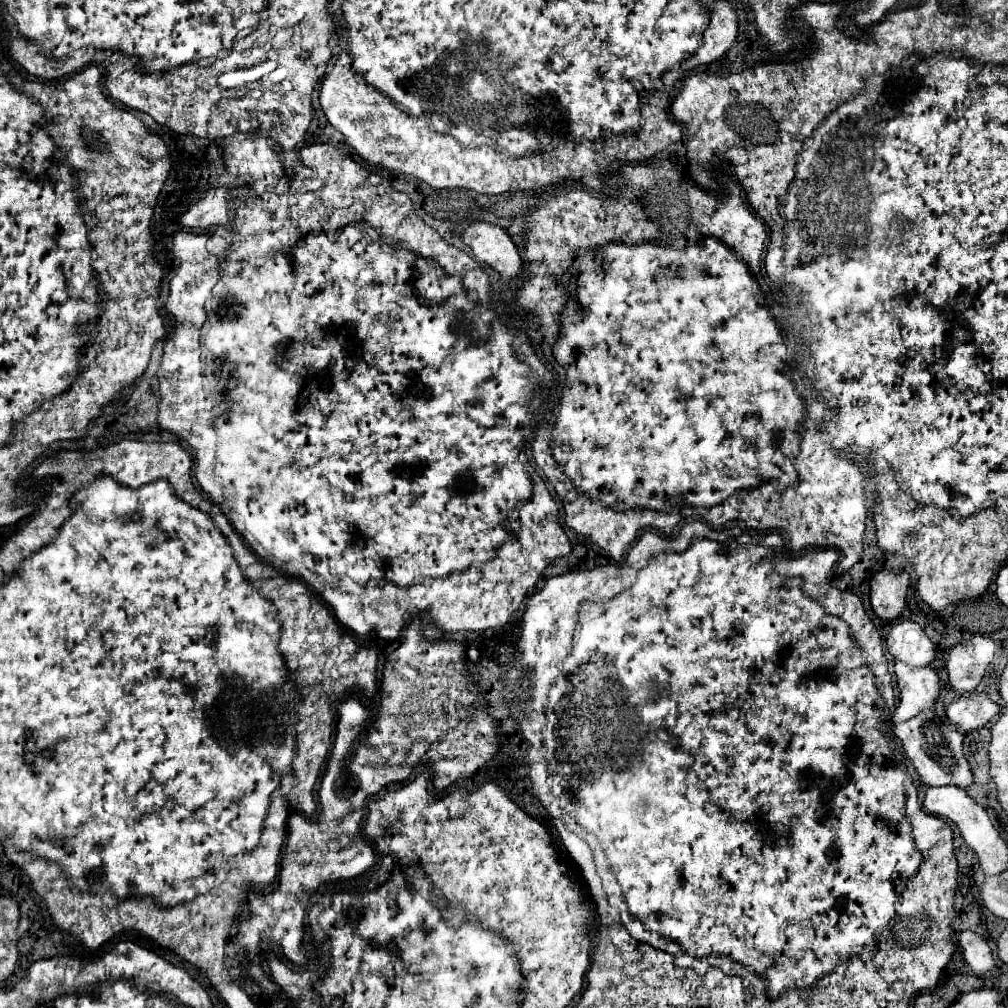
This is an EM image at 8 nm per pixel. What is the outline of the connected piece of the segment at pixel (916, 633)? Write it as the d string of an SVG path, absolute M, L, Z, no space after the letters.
M894 621L886 645L896 661L908 663L912 667L928 667L936 657L932 641L914 621Z

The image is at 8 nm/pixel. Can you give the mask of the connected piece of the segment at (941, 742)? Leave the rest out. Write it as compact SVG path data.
M928 709L900 725L894 725L894 735L900 737L906 755L910 757L912 765L920 775L920 781L926 787L956 785L960 789L968 789L974 783L972 769L962 751L962 739L964 739L962 733L956 727L952 727L948 721L938 719L934 709Z

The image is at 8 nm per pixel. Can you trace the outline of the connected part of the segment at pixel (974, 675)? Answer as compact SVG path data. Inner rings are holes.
M984 635L958 643L950 649L946 669L950 685L958 691L974 691L994 659L994 641Z

